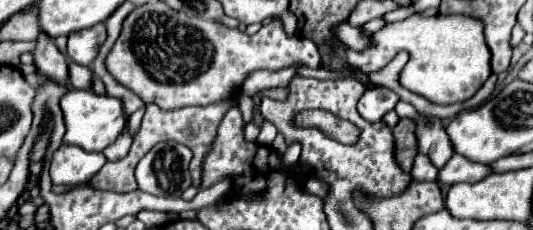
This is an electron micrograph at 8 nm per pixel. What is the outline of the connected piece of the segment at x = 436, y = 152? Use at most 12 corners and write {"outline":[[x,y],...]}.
{"outline":[[440,119],[416,121],[420,153],[442,169],[454,147]]}

